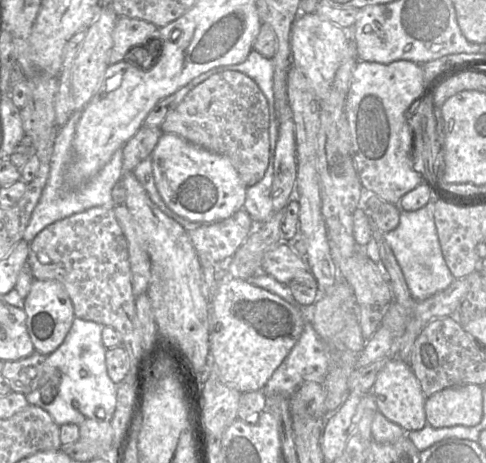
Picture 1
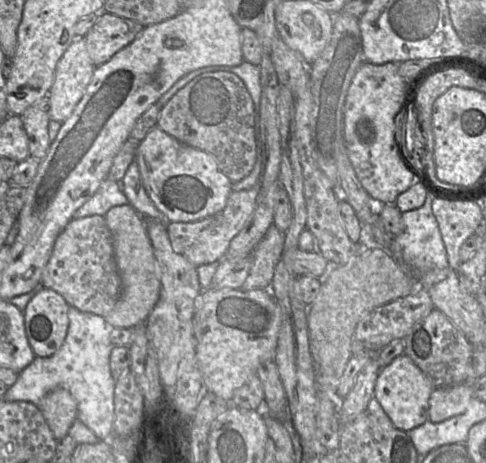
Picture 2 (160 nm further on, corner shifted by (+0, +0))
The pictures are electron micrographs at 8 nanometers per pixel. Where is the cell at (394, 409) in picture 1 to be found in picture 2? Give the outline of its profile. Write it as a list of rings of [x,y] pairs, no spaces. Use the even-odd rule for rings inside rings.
[[[401,354],[381,368],[374,387],[374,397],[392,424],[397,429],[407,432],[428,421],[429,397],[432,390],[433,386],[421,369],[409,356]]]

